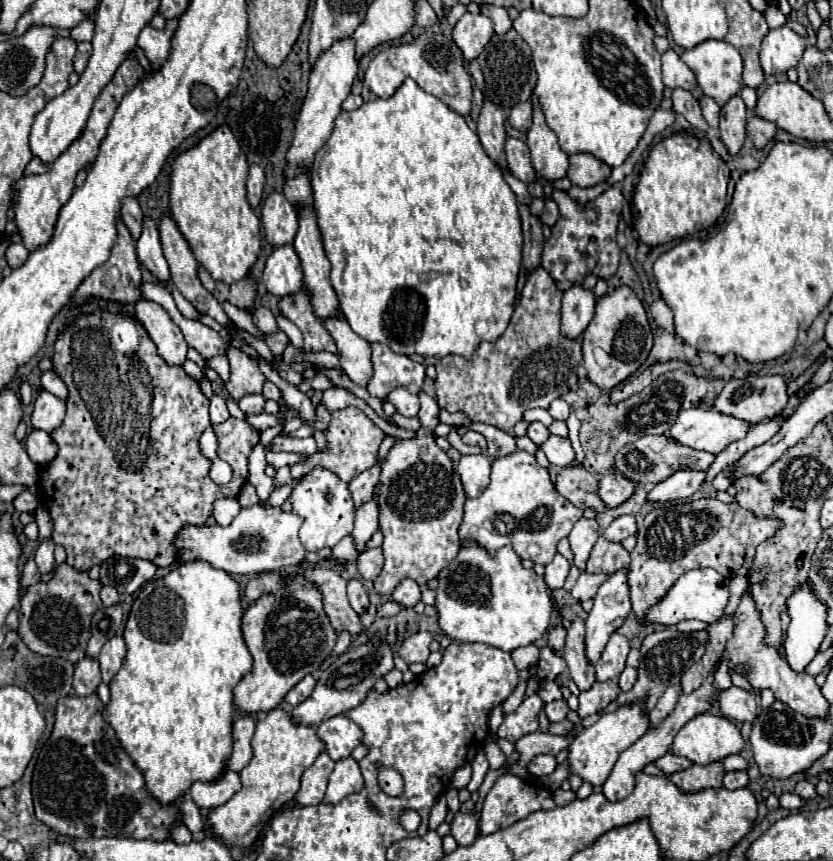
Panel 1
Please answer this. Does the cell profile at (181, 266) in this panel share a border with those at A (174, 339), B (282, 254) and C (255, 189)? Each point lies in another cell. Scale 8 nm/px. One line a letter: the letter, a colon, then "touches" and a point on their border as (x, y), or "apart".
A: apart
B: apart
C: apart

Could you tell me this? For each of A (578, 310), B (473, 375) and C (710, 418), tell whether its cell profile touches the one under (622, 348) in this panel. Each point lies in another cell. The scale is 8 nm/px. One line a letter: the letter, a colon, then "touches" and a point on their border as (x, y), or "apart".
A: touches (590, 320)
B: touches (581, 351)
C: apart

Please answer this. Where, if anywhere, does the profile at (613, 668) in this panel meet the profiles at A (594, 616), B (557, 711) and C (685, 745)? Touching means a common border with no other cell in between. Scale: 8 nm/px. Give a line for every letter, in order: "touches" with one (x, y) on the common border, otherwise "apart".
A: touches (605, 646)
B: apart
C: apart

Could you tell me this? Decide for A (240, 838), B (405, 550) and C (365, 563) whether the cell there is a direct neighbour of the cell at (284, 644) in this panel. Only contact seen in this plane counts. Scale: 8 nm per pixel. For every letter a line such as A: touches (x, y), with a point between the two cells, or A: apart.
A: touches (270, 710)
B: apart
C: apart

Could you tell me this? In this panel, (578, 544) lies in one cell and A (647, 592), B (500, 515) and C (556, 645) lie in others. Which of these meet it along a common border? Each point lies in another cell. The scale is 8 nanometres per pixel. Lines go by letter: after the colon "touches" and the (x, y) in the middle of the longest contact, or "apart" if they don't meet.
A: apart
B: touches (573, 526)
C: apart

